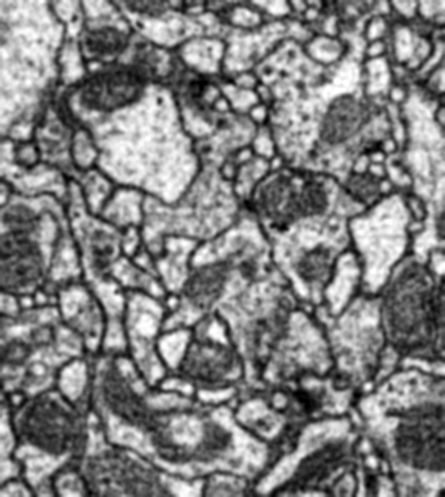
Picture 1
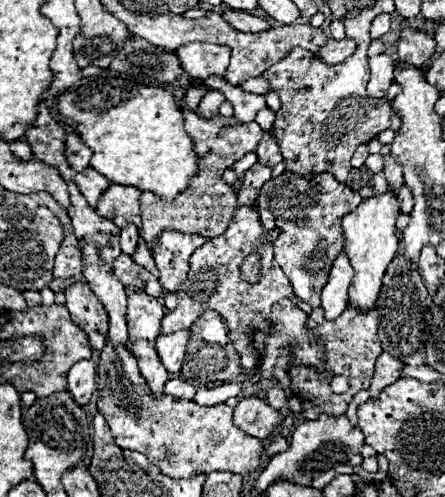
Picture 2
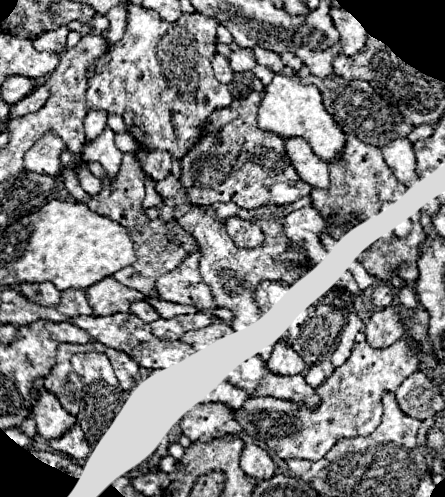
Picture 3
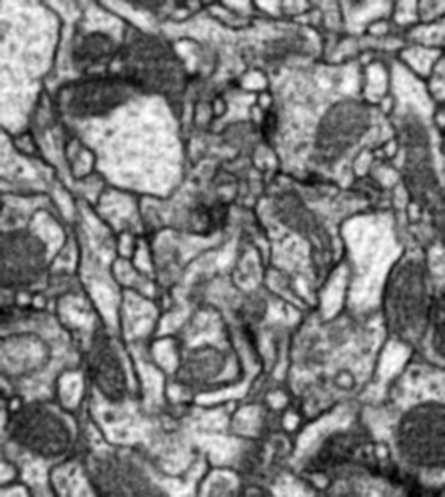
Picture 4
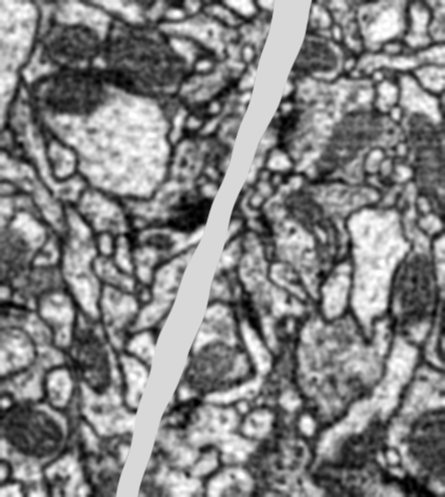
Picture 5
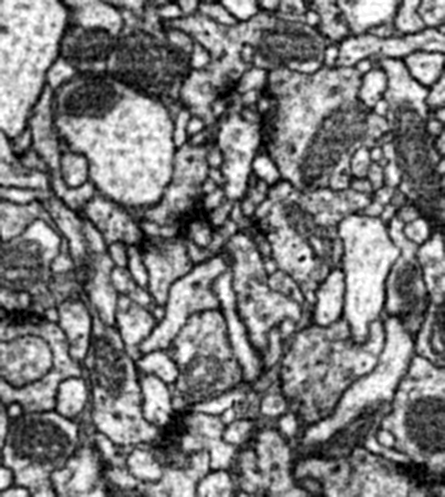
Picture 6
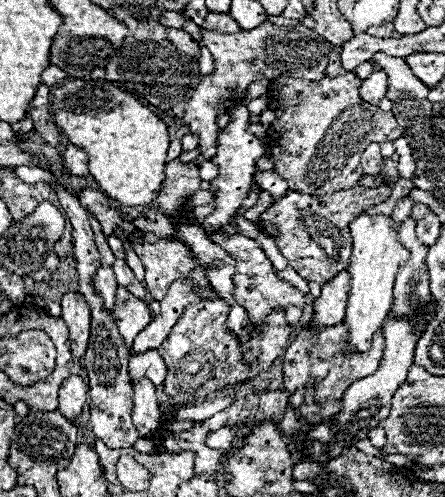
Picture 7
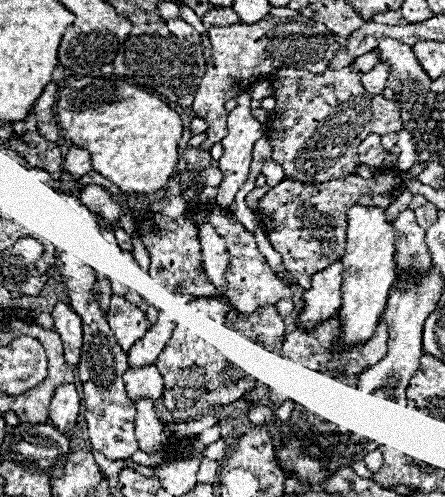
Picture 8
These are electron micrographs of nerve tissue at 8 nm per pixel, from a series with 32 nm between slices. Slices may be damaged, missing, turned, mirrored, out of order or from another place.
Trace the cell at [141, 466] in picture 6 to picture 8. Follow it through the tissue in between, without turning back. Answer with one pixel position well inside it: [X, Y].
[140, 492]

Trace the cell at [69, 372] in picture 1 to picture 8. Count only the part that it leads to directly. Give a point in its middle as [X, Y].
[62, 414]

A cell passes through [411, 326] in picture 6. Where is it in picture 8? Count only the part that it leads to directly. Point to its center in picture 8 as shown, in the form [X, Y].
[413, 254]

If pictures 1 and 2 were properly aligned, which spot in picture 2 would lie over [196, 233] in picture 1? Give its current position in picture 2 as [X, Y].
[197, 231]

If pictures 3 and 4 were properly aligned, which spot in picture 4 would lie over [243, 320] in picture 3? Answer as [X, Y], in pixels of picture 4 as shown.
[172, 320]

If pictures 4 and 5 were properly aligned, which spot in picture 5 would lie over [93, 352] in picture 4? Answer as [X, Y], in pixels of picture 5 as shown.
[77, 346]

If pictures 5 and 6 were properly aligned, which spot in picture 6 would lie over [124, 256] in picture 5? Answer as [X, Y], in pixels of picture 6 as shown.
[138, 268]

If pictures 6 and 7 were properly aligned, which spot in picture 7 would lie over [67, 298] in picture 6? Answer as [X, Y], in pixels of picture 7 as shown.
[70, 288]

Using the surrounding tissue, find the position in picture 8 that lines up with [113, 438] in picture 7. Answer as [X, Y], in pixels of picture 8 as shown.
[113, 448]

